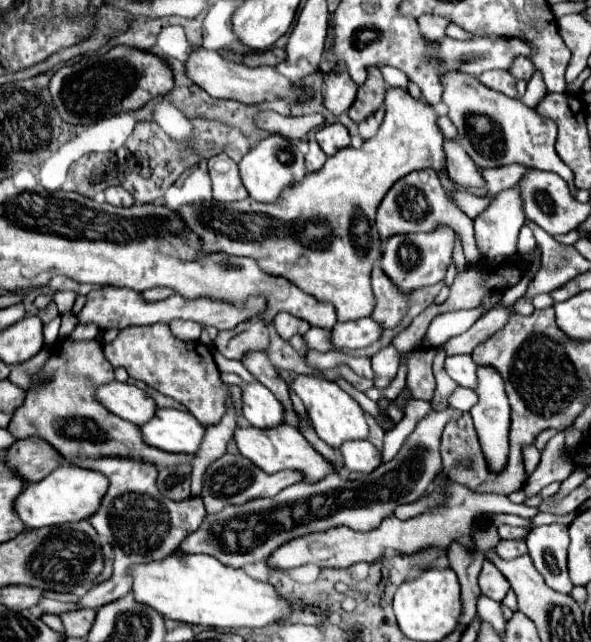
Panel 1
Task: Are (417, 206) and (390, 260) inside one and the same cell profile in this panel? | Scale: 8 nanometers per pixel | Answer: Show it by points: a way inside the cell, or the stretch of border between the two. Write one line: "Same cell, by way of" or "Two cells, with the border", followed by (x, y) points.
Two cells, with the border (383, 241), (397, 235), (430, 233), (440, 228), (440, 226), (450, 227), (456, 233)

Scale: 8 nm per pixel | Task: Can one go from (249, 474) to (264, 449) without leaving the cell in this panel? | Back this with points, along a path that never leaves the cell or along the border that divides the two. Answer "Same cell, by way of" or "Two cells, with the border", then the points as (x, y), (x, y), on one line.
Two cells, with the border (240, 454), (249, 459), (249, 461), (252, 461), (252, 464), (257, 465), (265, 473), (275, 474), (286, 470), (298, 471)

